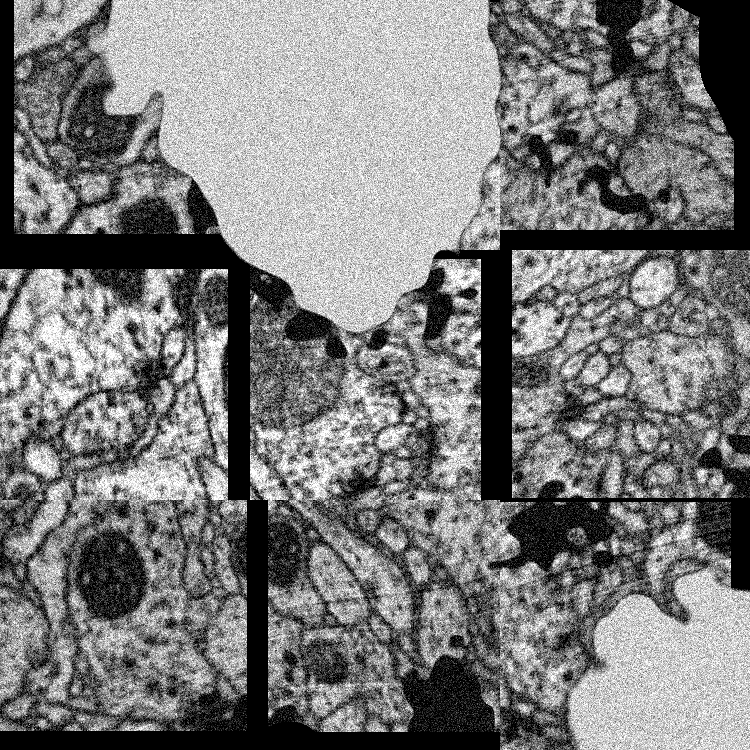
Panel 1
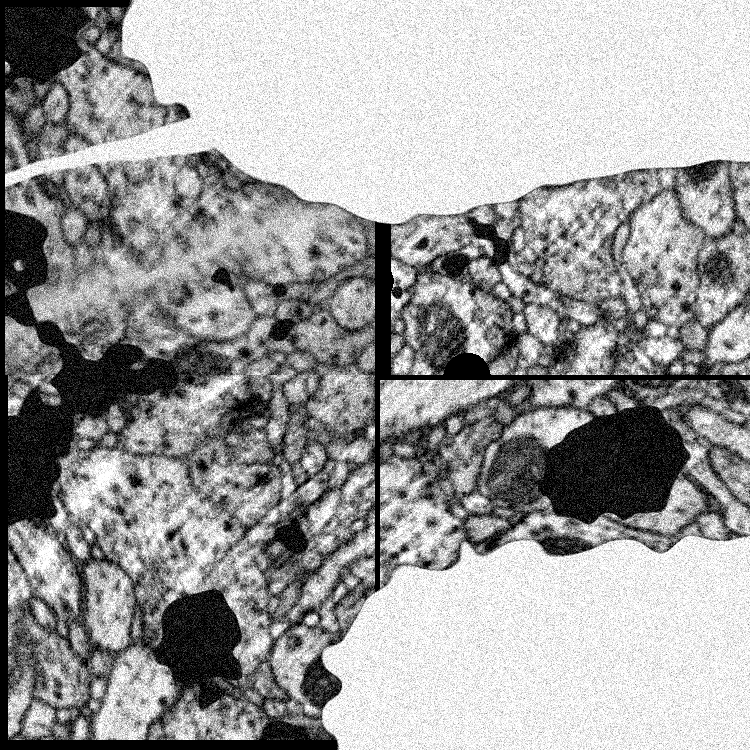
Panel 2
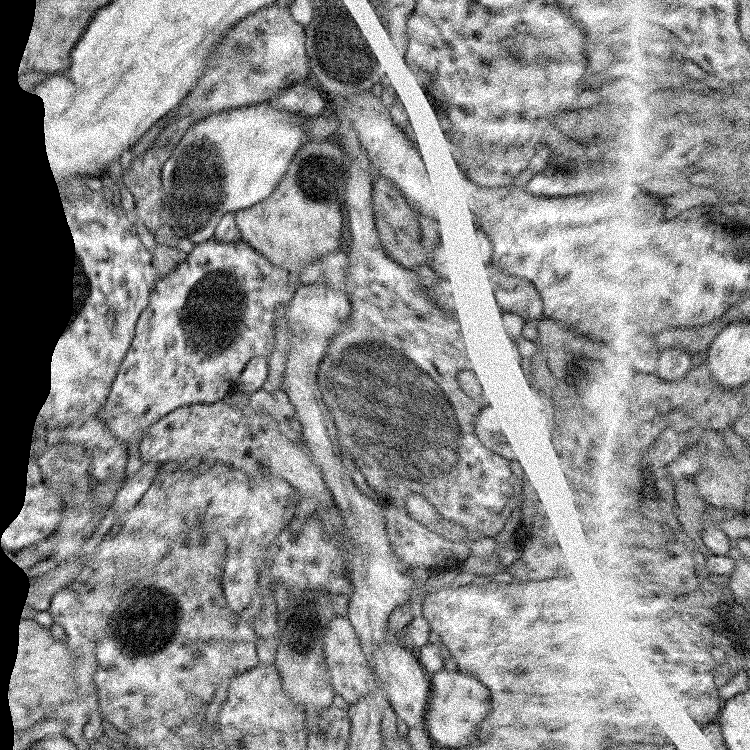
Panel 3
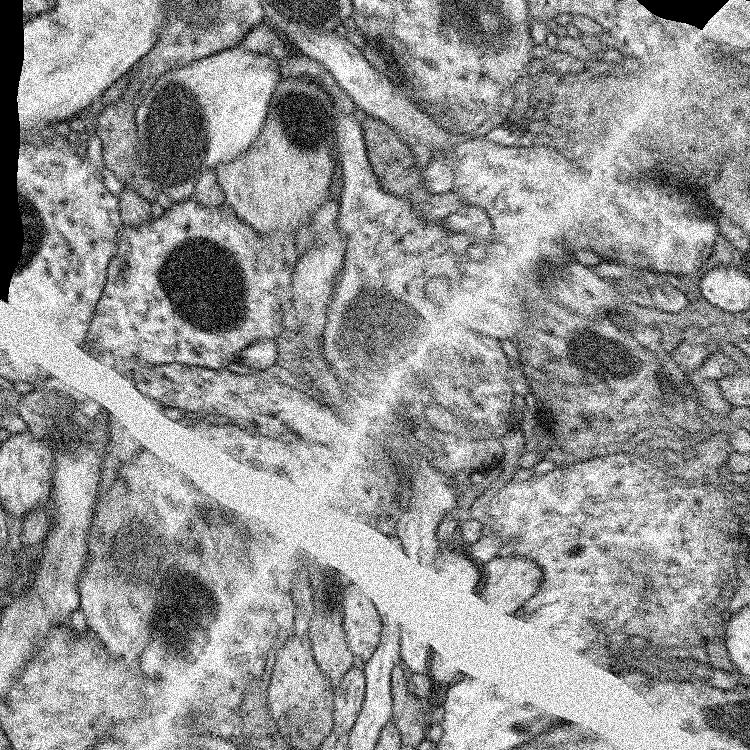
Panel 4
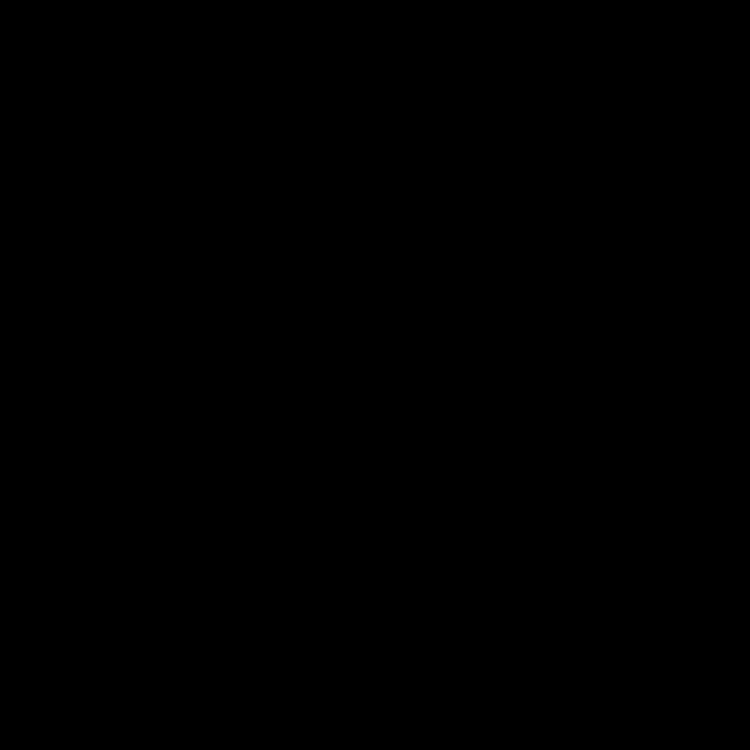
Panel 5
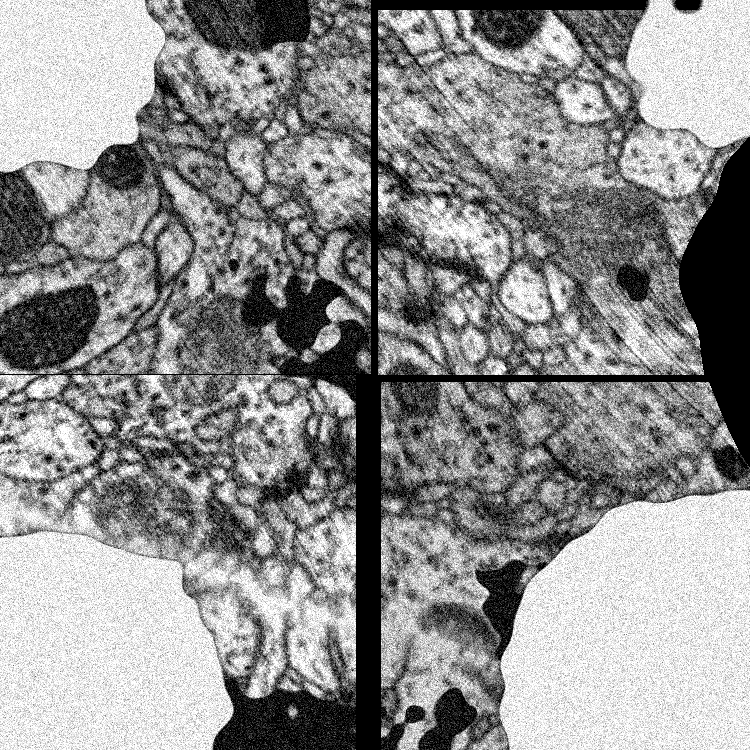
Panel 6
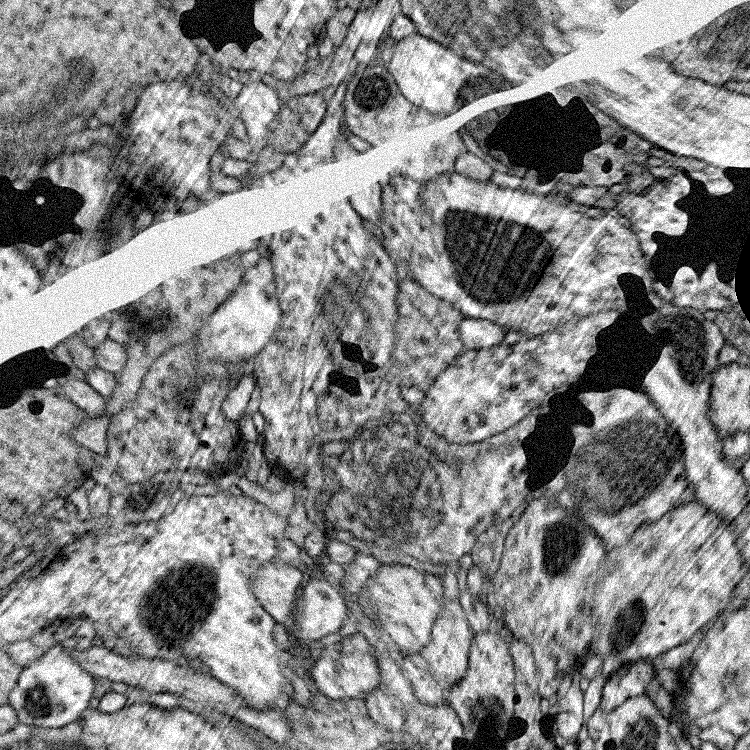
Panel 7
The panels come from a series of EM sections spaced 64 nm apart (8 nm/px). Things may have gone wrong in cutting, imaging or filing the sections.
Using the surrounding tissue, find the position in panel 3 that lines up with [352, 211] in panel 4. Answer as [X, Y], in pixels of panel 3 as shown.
[360, 266]

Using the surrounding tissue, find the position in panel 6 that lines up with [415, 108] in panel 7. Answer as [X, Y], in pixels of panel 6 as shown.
[84, 198]

